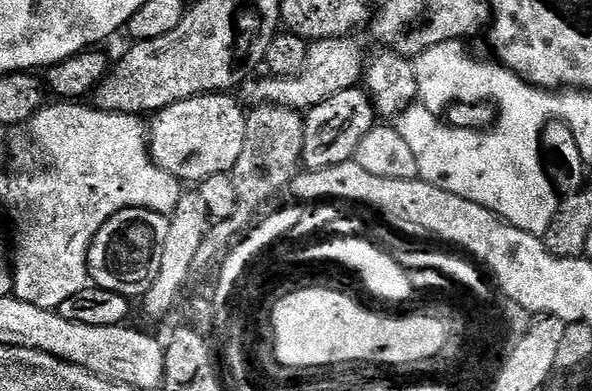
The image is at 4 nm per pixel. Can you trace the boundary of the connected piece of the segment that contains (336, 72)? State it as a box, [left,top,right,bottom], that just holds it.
[245,36,364,110]

